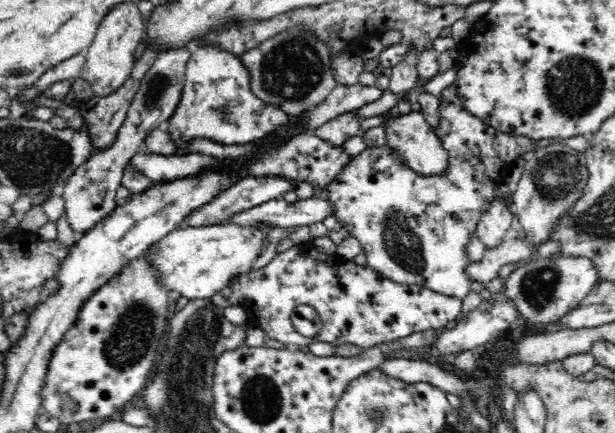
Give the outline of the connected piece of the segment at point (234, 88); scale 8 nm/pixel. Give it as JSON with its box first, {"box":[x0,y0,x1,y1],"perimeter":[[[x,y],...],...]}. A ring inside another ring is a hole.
{"box":[169,45,290,154],"perimeter":[[[213,45],[207,48],[197,46],[193,48],[190,58],[186,64],[186,77],[181,100],[172,114],[169,126],[171,138],[179,146],[180,154],[185,151],[185,142],[191,138],[209,138],[219,144],[245,144],[246,142],[259,141],[265,137],[273,135],[281,128],[290,124],[290,117],[287,113],[275,106],[269,106],[257,96],[251,93],[249,87],[249,72],[245,70],[245,65],[241,63],[238,55],[223,51],[223,49],[213,48]]]}

